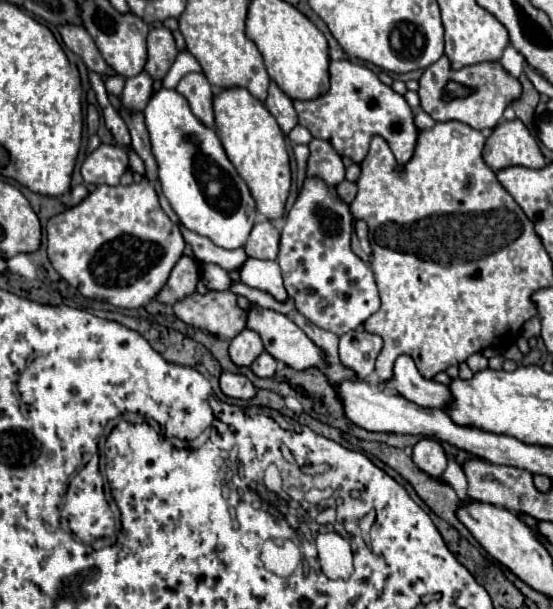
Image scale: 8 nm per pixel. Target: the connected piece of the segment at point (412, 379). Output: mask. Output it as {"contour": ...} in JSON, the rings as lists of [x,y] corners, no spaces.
{"contour":[[[401,355],[395,361],[393,379],[391,379],[391,383],[383,383],[383,387],[395,387],[395,391],[399,391],[405,399],[409,399],[421,407],[447,409],[453,401],[447,385],[423,379],[419,375],[413,359],[407,355]]]}

